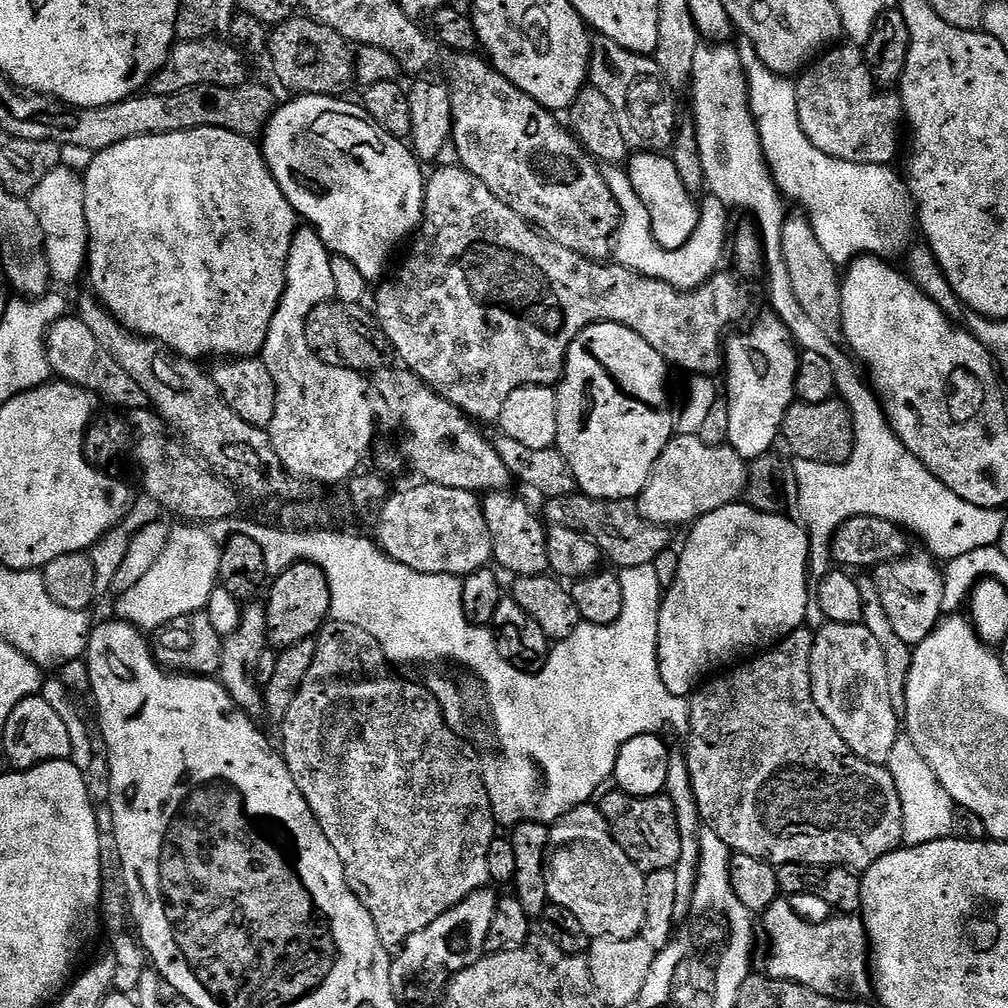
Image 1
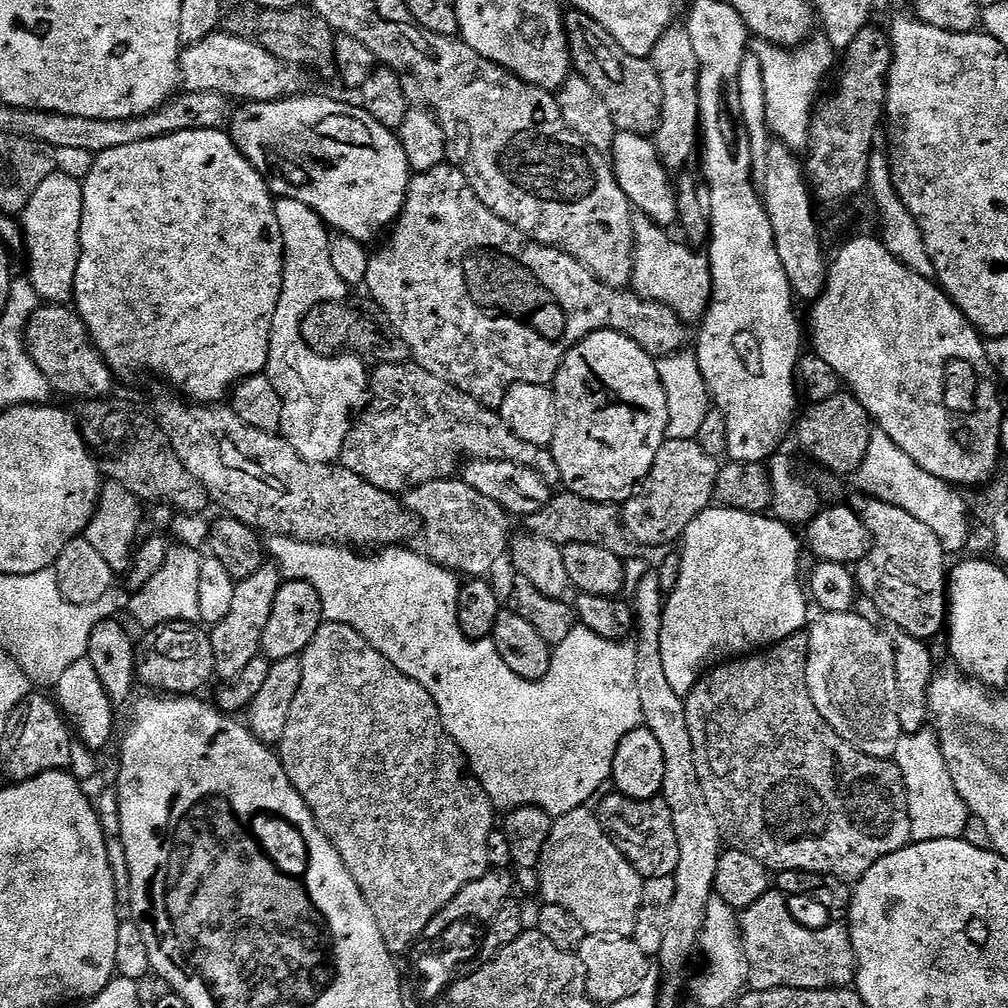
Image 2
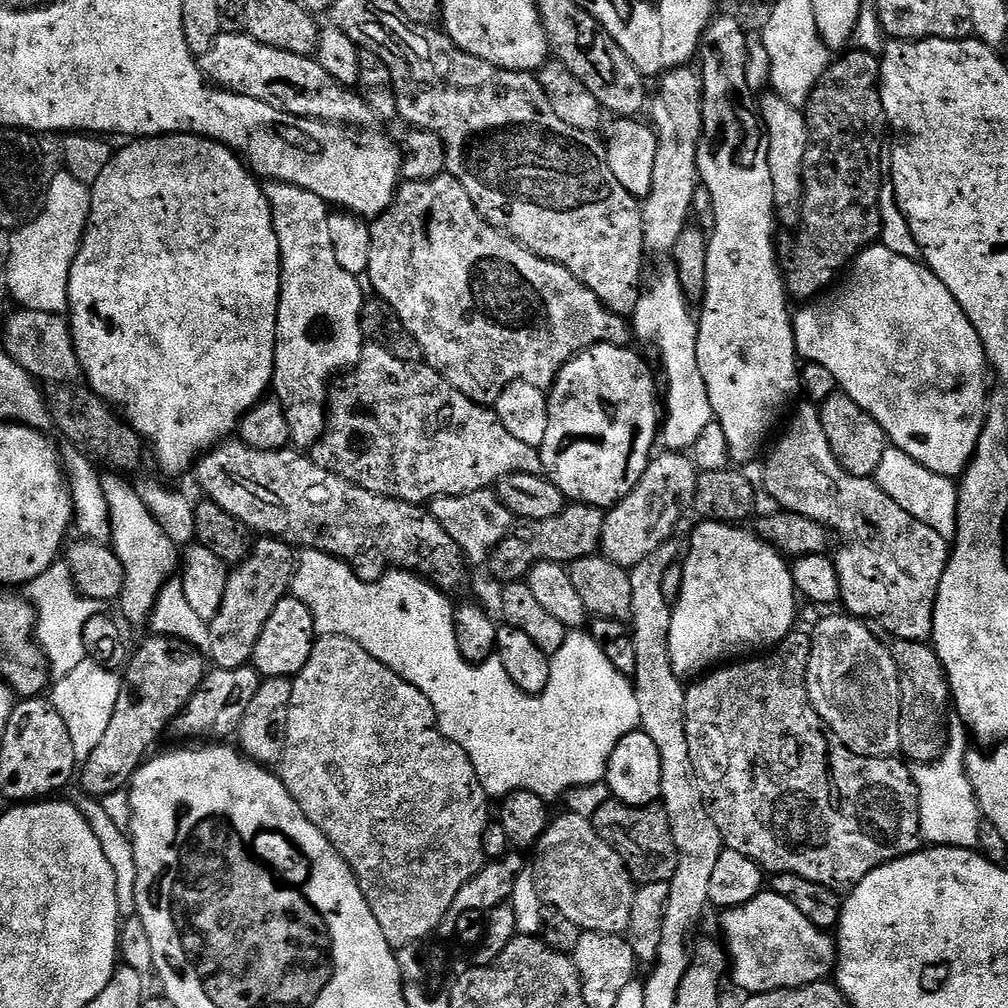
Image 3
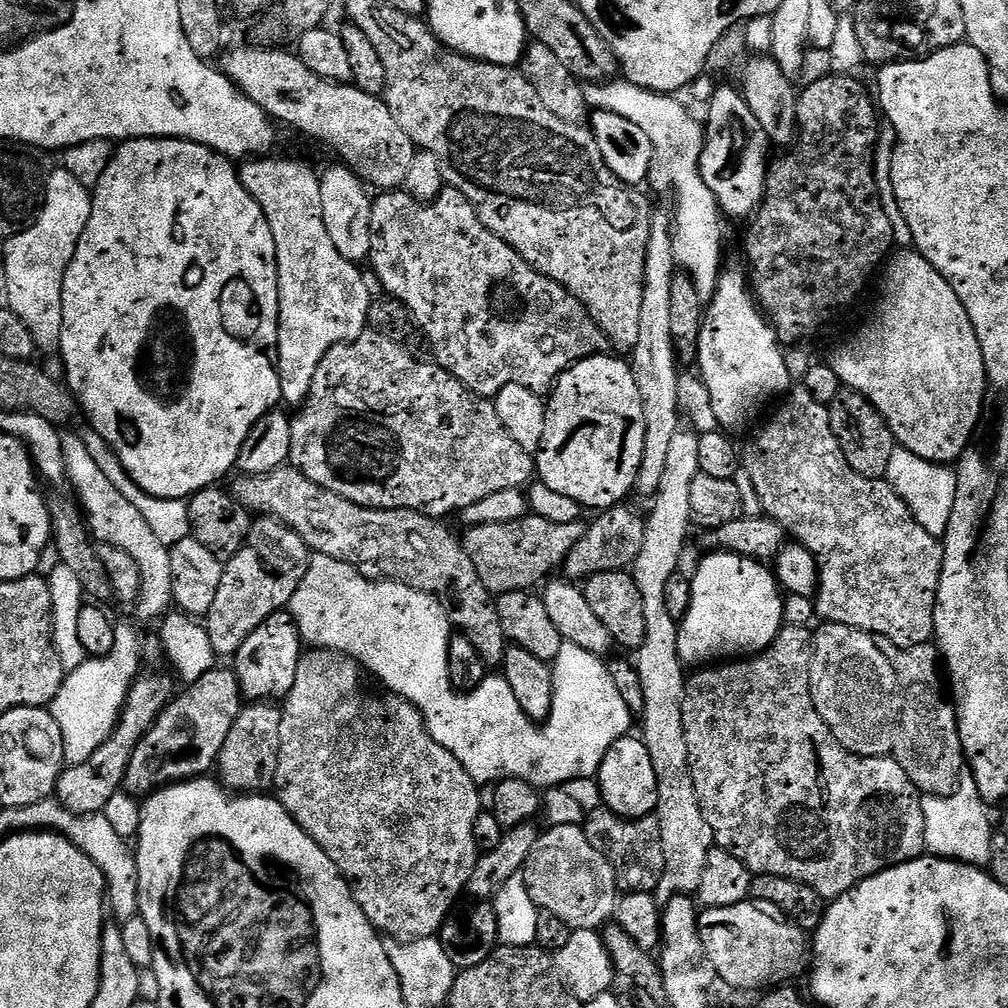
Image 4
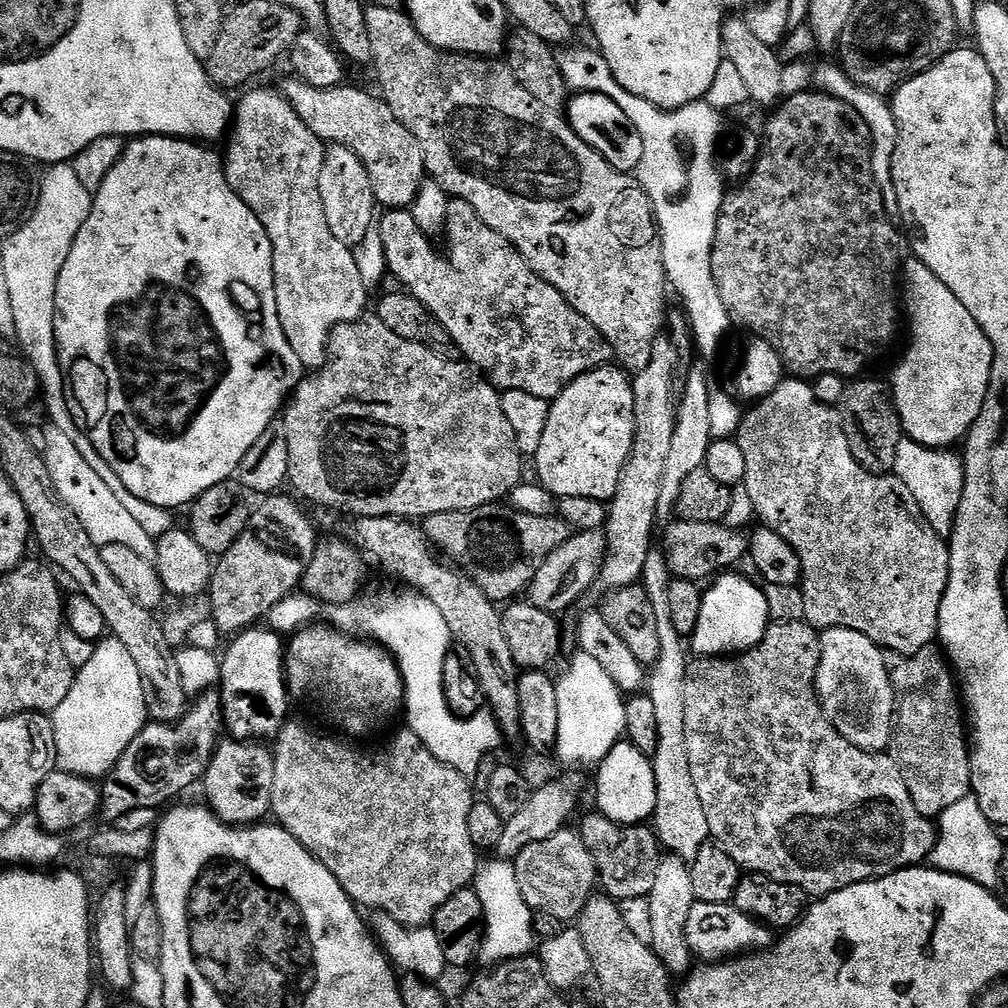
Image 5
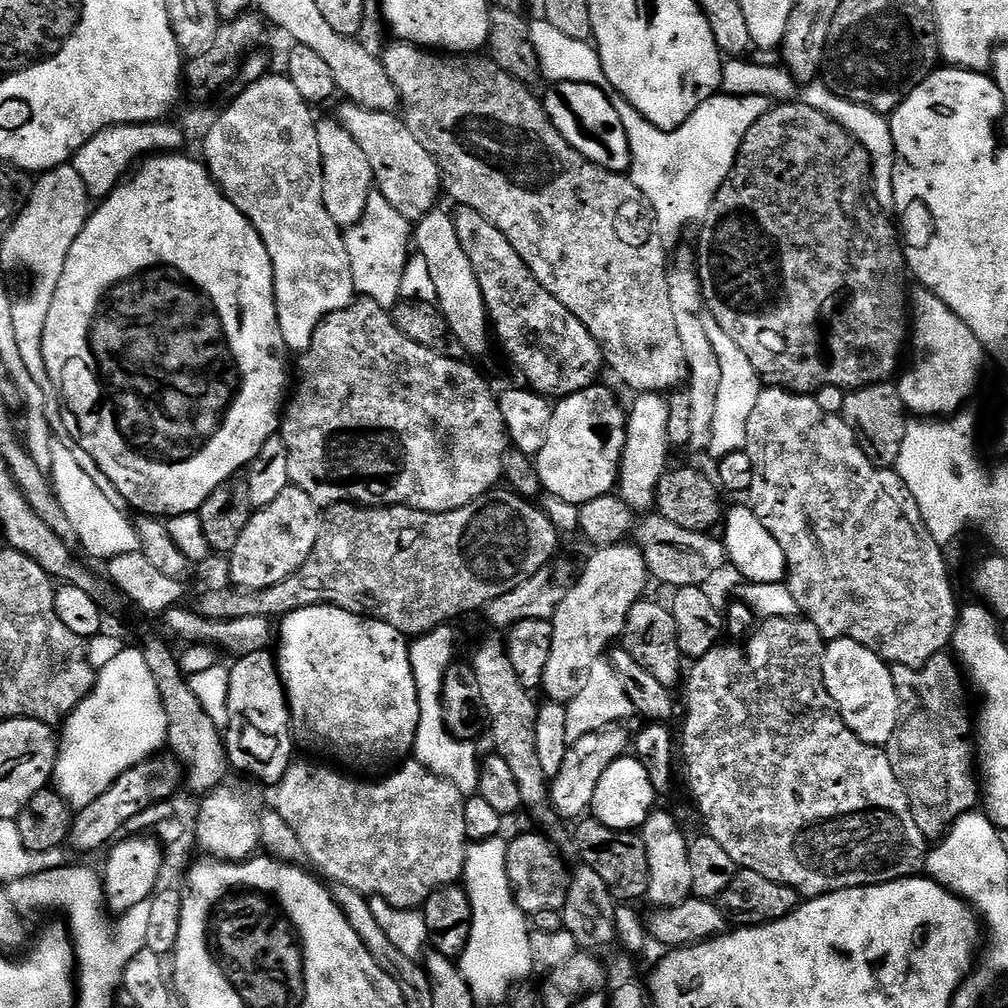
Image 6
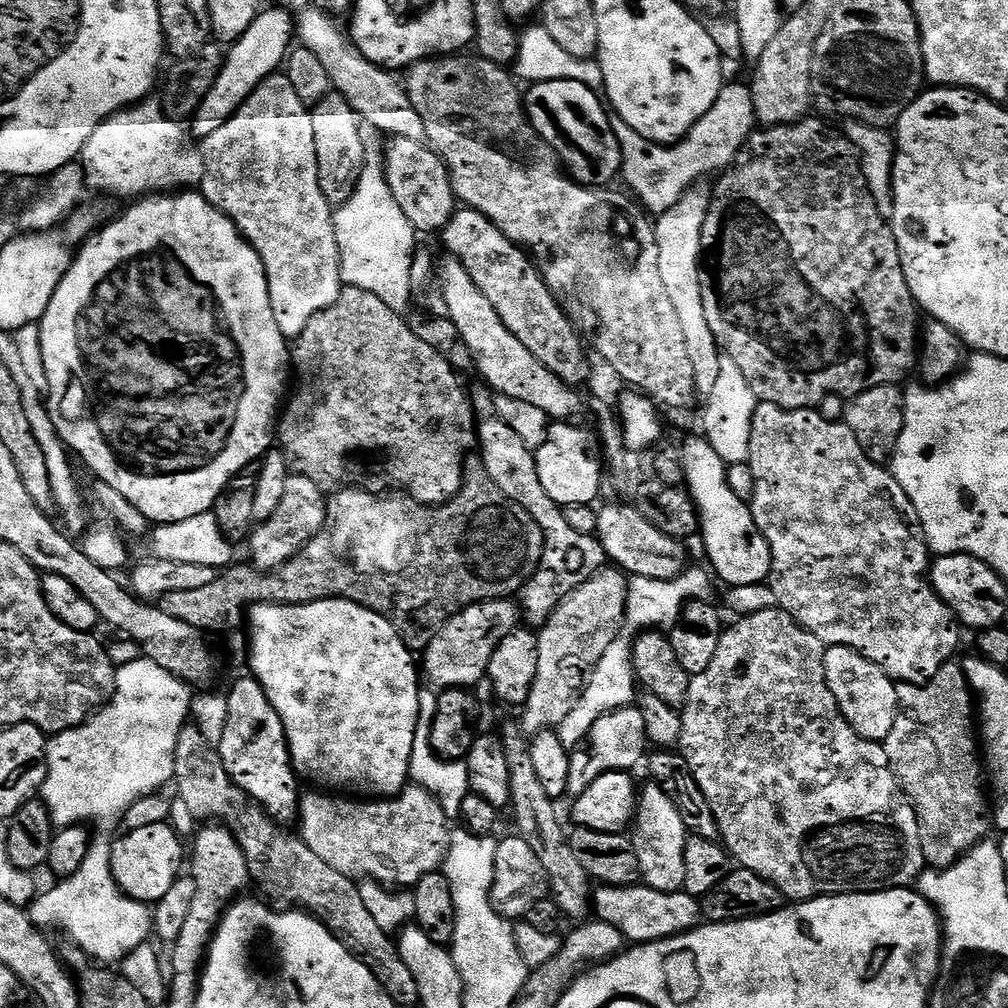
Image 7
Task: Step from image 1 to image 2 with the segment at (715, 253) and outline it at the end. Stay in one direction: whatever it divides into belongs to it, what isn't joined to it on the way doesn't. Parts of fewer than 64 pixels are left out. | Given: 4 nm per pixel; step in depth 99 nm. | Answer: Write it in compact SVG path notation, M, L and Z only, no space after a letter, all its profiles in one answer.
M637 215L632 225L636 235L636 270L631 287L636 295L673 308L685 322L703 321L712 302L712 267L707 255L697 254L679 239L671 240L669 233L649 216Z

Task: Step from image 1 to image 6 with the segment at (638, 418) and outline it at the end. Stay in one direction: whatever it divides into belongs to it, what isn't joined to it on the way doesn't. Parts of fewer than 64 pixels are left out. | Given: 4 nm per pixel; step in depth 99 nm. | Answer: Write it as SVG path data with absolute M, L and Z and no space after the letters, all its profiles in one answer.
M583 388L553 407L546 442L535 456L540 487L547 495L577 506L609 495L620 478L620 459L626 442L626 412L608 388Z

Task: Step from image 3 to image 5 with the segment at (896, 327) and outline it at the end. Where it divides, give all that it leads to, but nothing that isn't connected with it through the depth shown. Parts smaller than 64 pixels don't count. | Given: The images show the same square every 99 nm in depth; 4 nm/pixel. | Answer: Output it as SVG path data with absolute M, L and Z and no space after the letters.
M908 258L902 264L902 308L908 311L908 349L900 356L900 361L896 364L896 369L892 372L892 392L890 388L890 399L892 407L896 409L896 417L900 420L900 427L903 435L907 439L913 440L915 444L921 444L924 448L933 450L948 450L951 444L959 445L974 426L978 414L982 414L982 406L988 397L988 387L990 386L990 374L992 373L992 343L984 336L984 331L970 318L966 306L954 298L954 294L945 284L939 280L935 274L929 270L922 261L915 258Z

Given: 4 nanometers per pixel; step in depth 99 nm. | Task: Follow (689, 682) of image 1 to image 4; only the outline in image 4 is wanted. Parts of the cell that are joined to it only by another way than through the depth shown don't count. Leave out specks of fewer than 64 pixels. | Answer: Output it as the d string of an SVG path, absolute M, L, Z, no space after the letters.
M712 550L707 555L696 573L691 573L689 610L678 624L681 661L688 666L708 666L733 658L751 658L766 651L786 623L785 597L775 571L767 563L733 552Z

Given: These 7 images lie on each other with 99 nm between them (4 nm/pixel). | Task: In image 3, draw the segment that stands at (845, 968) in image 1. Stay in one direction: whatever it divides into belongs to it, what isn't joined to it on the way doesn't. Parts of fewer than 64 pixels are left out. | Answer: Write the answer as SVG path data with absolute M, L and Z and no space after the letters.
M760 892L750 902L727 909L721 916L720 932L730 961L730 980L741 988L736 987L741 993L801 988L827 981L833 975L838 955L835 939L777 892Z

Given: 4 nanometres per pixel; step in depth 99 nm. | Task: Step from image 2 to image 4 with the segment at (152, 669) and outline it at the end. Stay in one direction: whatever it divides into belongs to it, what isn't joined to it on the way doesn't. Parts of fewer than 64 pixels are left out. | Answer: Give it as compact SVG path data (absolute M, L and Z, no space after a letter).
M147 674L137 676L128 692L124 708L120 711L116 729L110 734L108 741L86 762L65 767L61 772L54 796L62 807L78 815L103 813L110 798L124 788L126 766L130 766L130 758L134 754L136 744L142 742L142 738L152 728L152 723L174 697L173 677L169 676L147 676Z

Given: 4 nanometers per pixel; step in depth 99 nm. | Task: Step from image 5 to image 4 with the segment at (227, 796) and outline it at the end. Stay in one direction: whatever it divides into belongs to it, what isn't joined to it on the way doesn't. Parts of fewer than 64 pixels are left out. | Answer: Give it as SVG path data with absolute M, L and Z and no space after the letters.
M275 703L244 706L230 728L218 761L218 779L236 794L264 794L275 785L282 734L282 711Z

